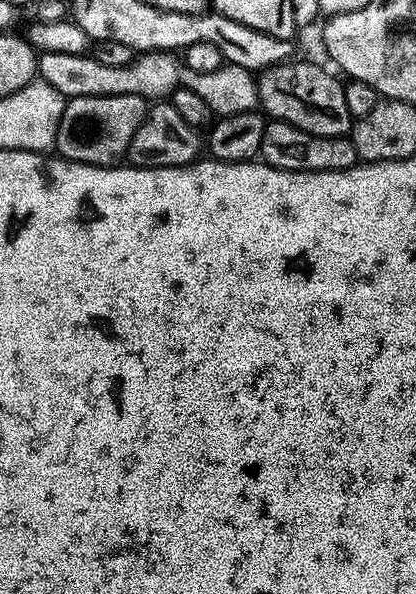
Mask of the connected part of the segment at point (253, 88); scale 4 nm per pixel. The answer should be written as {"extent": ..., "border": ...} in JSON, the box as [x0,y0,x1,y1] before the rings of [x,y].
{"extent":[39,52,257,116],"border":[[[55,52],[54,54],[42,53],[39,58],[39,74],[51,88],[55,88],[60,94],[65,95],[66,99],[82,98],[83,96],[111,96],[112,94],[137,94],[146,100],[165,100],[178,89],[178,87],[195,92],[207,104],[207,108],[214,115],[224,116],[235,112],[247,112],[257,110],[257,78],[252,73],[238,66],[223,64],[215,68],[215,72],[195,72],[187,68],[180,61],[177,62],[172,53],[169,52],[141,52],[122,66],[112,66],[103,64],[98,58],[86,56],[85,54],[64,54]]]}

